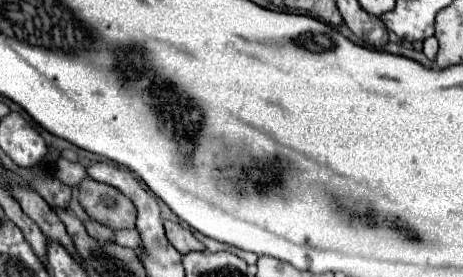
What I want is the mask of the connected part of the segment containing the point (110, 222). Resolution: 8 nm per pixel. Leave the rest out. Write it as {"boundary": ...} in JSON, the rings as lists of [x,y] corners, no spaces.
{"boundary":[[[89,177],[81,181],[79,189],[79,203],[91,219],[97,219],[111,229],[135,229],[137,209],[119,189]]]}

